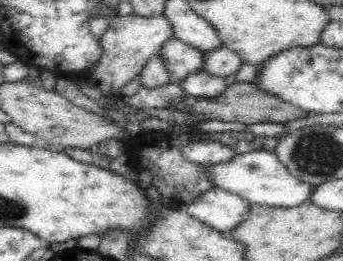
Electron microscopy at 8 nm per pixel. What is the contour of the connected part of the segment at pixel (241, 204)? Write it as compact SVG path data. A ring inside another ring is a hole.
M211 188L193 198L192 202L184 204L183 209L213 230L228 233L247 218L251 206L252 204L237 194Z

